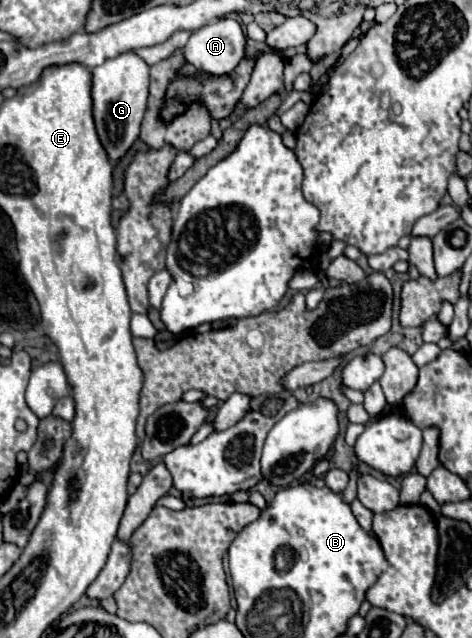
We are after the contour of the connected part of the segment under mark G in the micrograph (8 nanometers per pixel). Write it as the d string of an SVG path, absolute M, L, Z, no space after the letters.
M124 52L108 58L104 64L92 68L92 100L94 100L94 120L96 130L112 160L122 158L140 134L140 124L148 102L148 74L150 66L136 54Z

